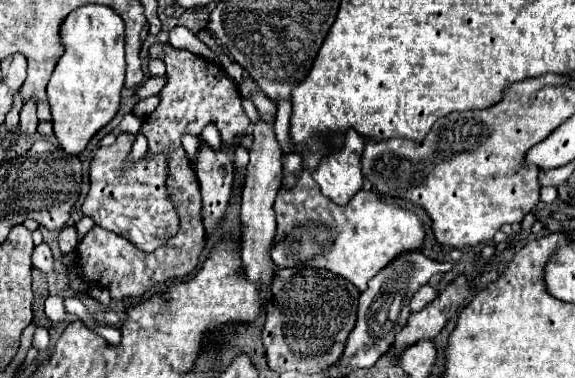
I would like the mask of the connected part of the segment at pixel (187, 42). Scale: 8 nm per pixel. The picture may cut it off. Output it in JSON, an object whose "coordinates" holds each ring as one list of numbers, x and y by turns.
{"coordinates":[[175,26,175,28,171,30,171,34,169,34,169,44,171,44,173,48,185,48,185,50,197,54,197,56,203,56,203,58,213,60,213,62,219,64,219,58,215,56,215,52,213,52,209,46,205,46,193,30,189,30,189,28,185,28,185,26]]}

